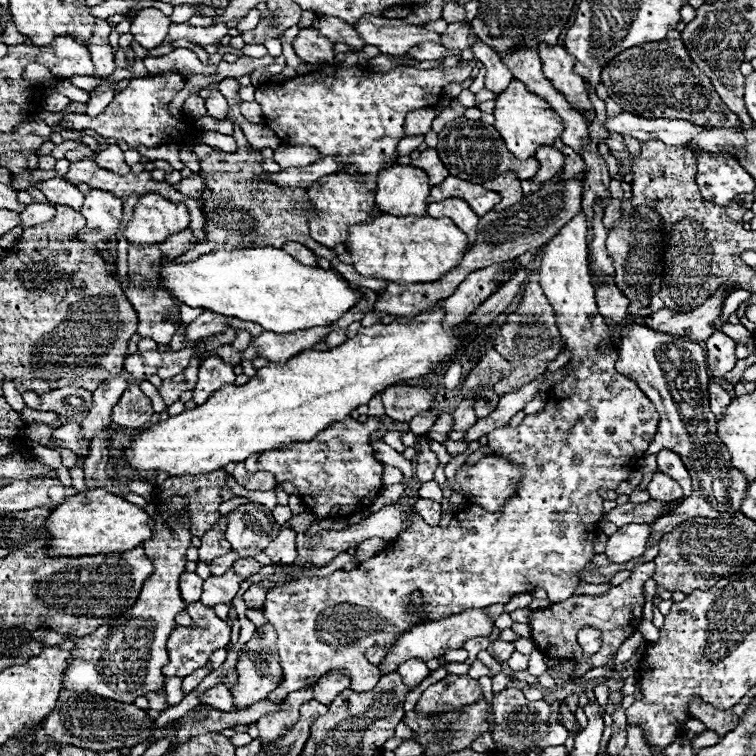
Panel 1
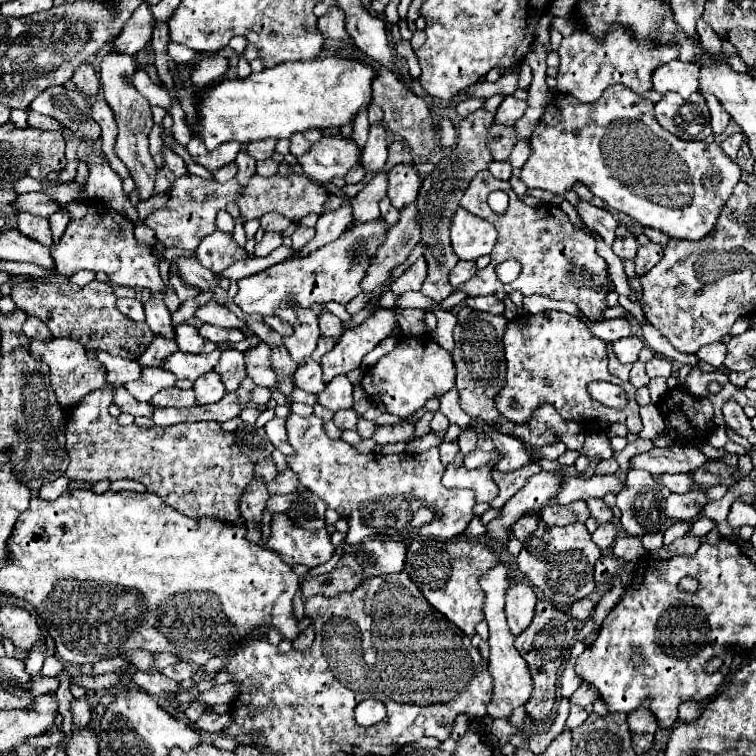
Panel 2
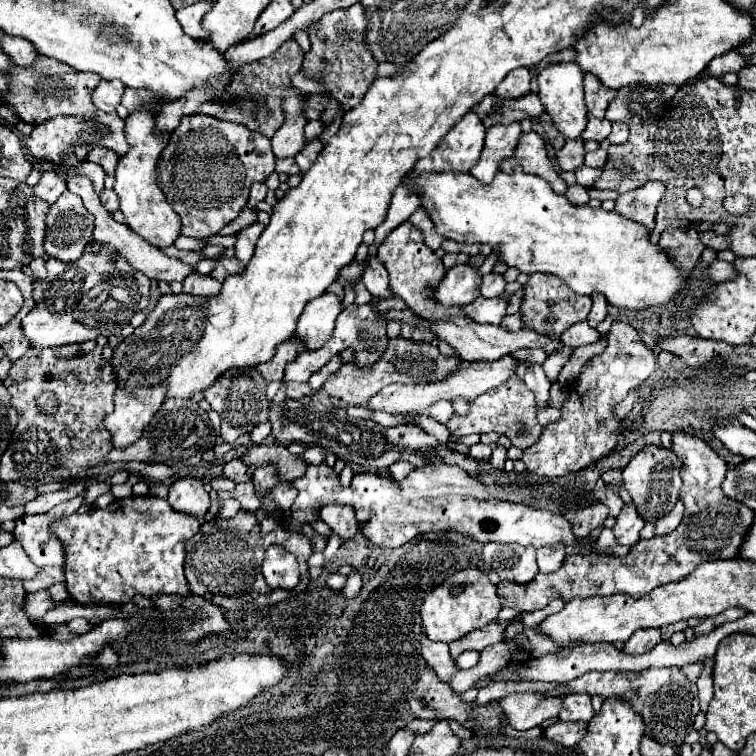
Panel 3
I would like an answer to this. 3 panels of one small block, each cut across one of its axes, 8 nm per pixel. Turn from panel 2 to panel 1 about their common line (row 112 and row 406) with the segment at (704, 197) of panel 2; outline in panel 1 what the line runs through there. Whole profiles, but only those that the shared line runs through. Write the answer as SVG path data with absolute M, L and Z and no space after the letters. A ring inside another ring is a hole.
M578 212L548 242L540 264L540 286L558 318L556 322L564 350L570 352L570 360L564 366L564 380L550 390L550 396L558 400L546 400L542 412L526 416L516 428L506 430L506 426L502 426L486 434L492 454L502 456L522 468L522 480L516 484L514 494L498 512L486 512L478 504L466 506L446 528L428 526L422 516L412 514L408 518L408 528L398 534L392 546L360 564L356 570L336 570L328 576L304 576L296 582L290 582L288 586L270 590L264 602L264 616L278 632L276 646L284 670L282 682L274 692L268 694L270 702L278 704L286 700L290 692L312 686L320 676L324 676L324 672L330 670L344 670L352 678L350 688L354 692L368 692L368 679L374 688L381 672L366 660L364 652L372 646L386 646L390 650L400 632L406 632L420 622L416 616L402 616L402 608L408 604L408 594L414 590L422 594L424 618L440 620L470 608L506 604L512 596L520 592L532 592L534 588L544 588L550 602L564 602L582 582L580 572L592 568L592 542L598 532L596 524L604 514L604 500L600 498L598 490L616 490L618 484L626 482L628 476L638 468L638 460L644 456L652 436L656 434L658 412L644 392L634 384L634 380L616 372L614 368L618 362L618 348L612 342L610 326L598 312L594 300L586 236L588 224L584 214Z

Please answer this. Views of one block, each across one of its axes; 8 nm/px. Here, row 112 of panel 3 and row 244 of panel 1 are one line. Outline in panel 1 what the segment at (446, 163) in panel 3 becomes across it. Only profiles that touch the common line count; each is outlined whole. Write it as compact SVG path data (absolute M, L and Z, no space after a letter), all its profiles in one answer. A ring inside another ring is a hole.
M446 198L442 202L428 204L428 214L436 216L436 218L450 218L468 236L468 248L466 250L470 250L474 246L480 218L472 212L472 208L464 200Z

